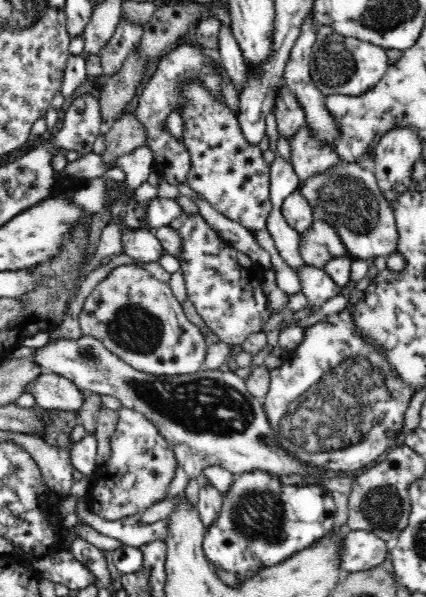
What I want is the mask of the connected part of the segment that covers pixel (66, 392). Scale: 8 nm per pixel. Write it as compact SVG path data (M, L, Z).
M44 372L28 382L24 393L30 393L36 407L44 410L76 410L78 413L84 403L79 387L72 380L52 372Z

